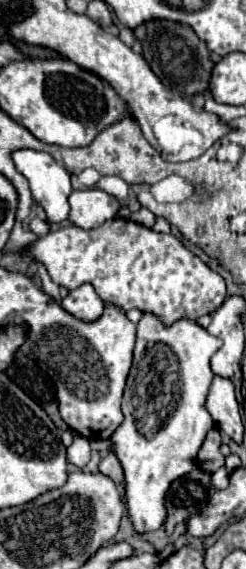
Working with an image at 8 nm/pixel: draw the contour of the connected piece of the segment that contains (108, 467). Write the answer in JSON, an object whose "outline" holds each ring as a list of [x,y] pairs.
{"outline":[[[110,451],[110,453],[106,453],[106,455],[102,457],[100,473],[108,475],[108,477],[116,483],[116,487],[118,487],[120,495],[124,495],[124,471],[122,471],[122,465],[120,465],[118,457],[114,455],[114,451]]]}

